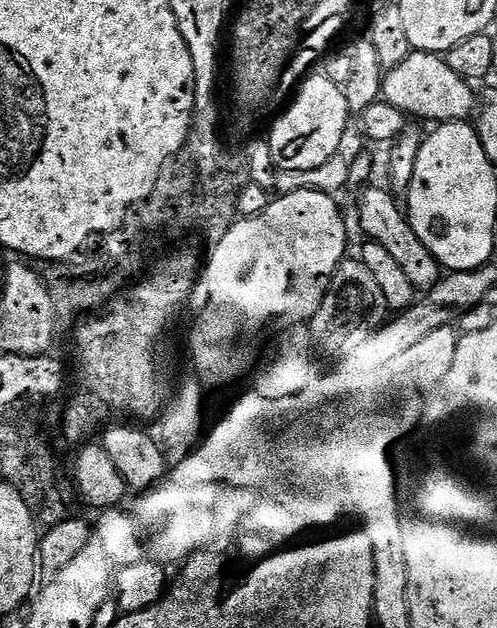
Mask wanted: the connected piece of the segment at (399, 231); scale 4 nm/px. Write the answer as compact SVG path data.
M384 185L369 186L361 194L361 203L357 206L357 214L361 217L361 226L369 233L372 241L380 242L383 248L389 250L391 256L409 275L414 287L428 288L440 282L443 277L443 267L436 255L421 242L419 236L413 231L413 225L409 223L406 211L397 207L397 202L392 198Z

